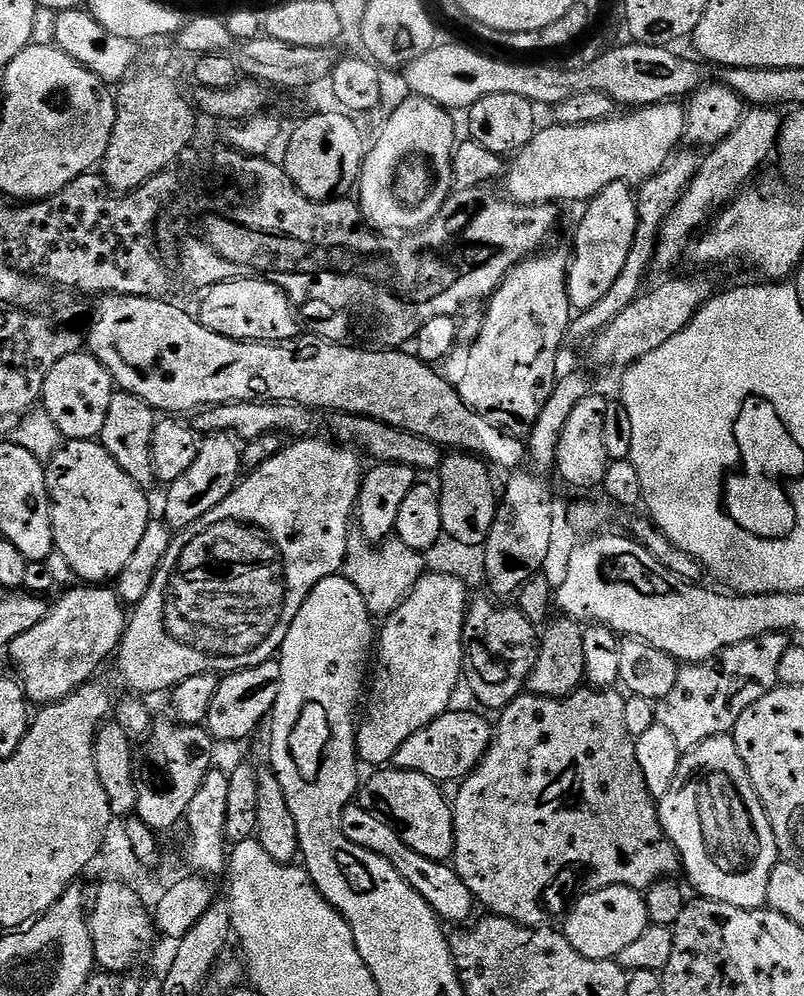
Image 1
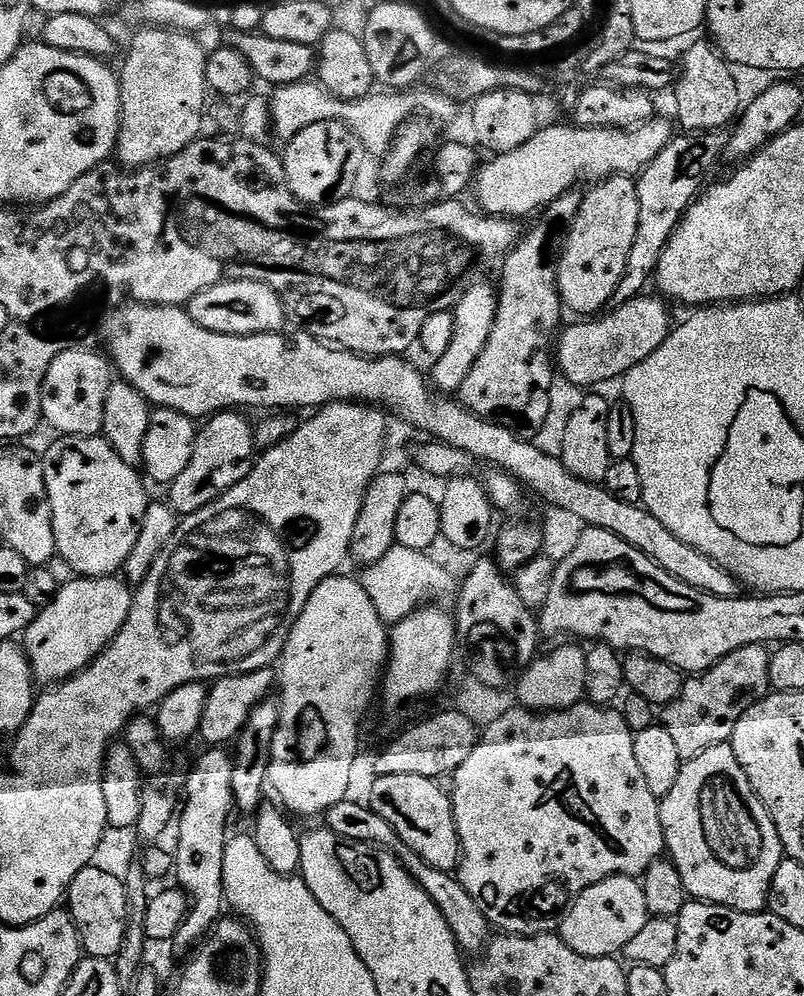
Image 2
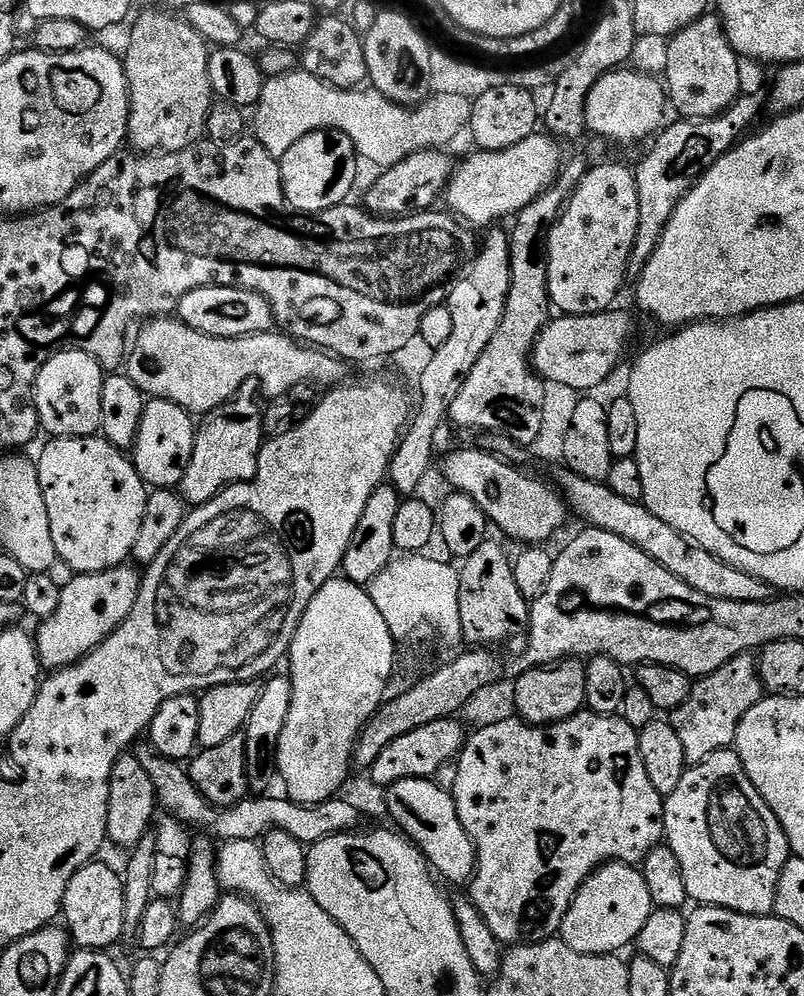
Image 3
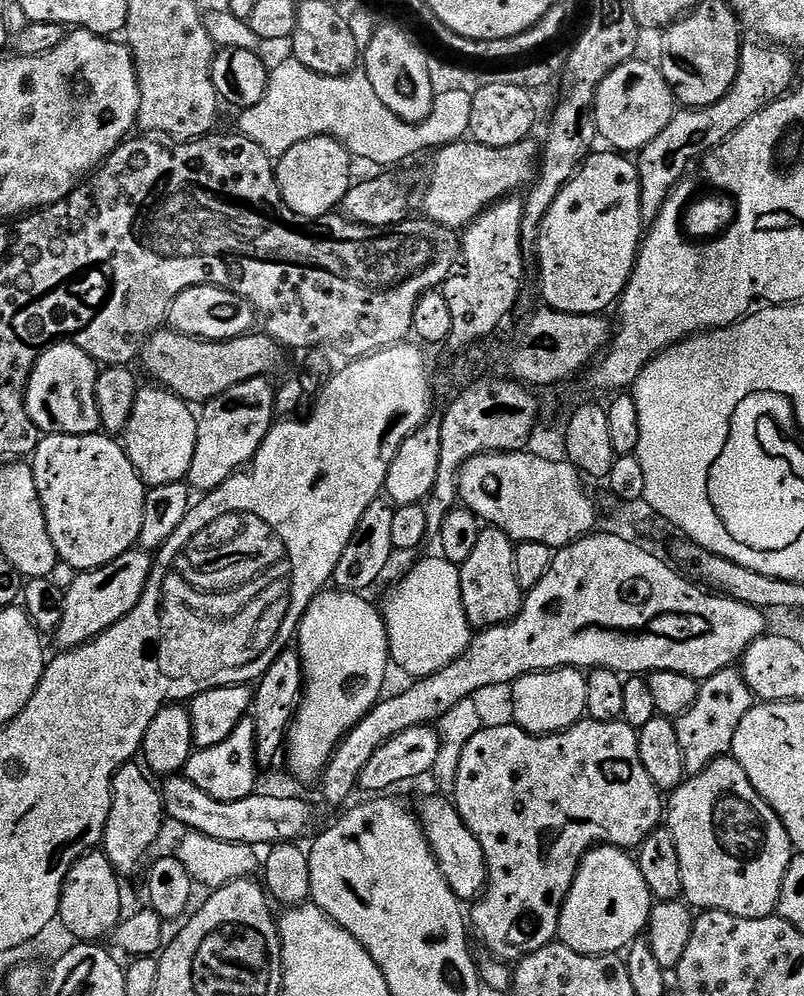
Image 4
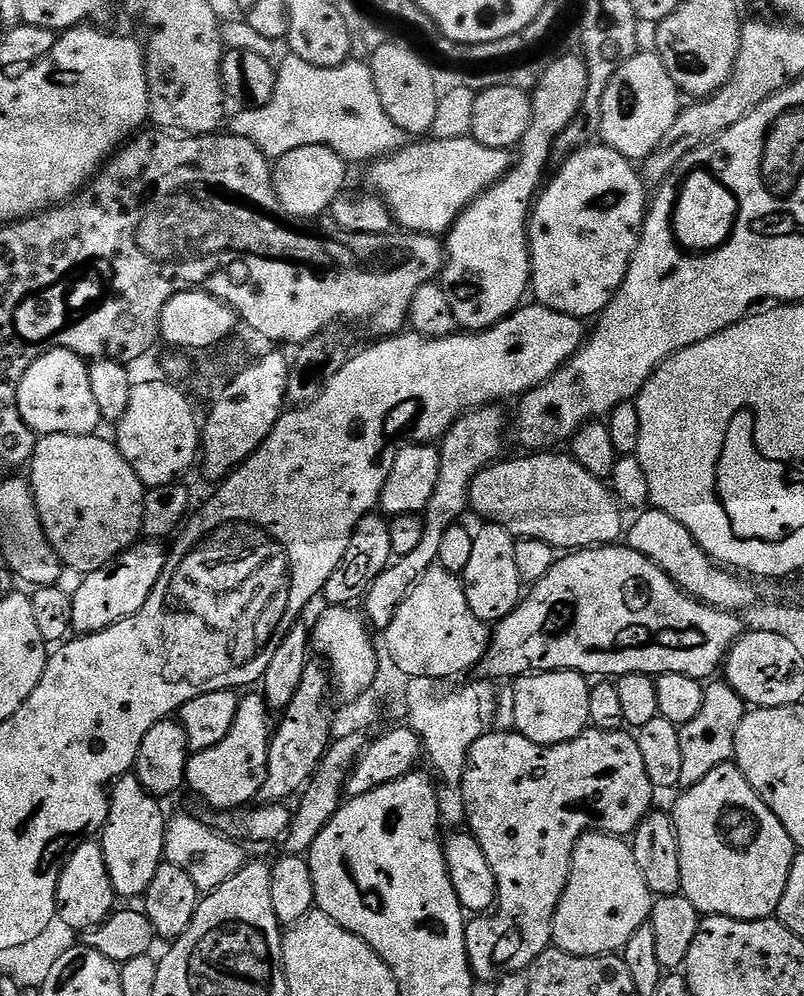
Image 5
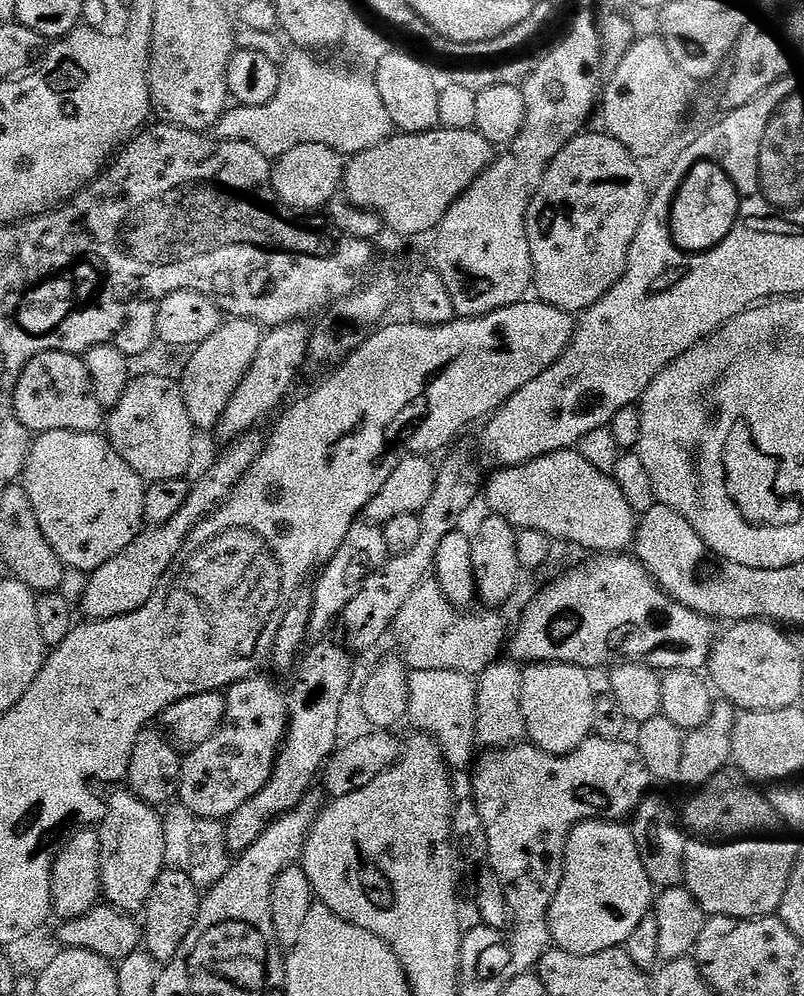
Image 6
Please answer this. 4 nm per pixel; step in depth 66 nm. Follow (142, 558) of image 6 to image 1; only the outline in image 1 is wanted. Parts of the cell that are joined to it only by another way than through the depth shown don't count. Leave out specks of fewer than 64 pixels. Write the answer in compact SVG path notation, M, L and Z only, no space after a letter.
M72 586L57 604L48 609L46 618L38 622L26 634L14 638L10 645L12 664L15 675L24 685L24 693L28 695L33 705L43 706L58 700L64 700L77 688L89 683L92 676L100 668L100 663L108 655L115 653L120 647L120 639L124 636L126 627L126 608L121 604L120 597L108 586Z

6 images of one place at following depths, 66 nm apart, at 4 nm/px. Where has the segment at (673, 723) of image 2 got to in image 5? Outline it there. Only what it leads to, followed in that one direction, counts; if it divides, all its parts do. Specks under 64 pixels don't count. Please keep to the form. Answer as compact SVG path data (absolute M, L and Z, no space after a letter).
M726 682L709 683L704 690L702 710L690 718L690 722L679 725L682 742L682 778L681 789L694 786L710 774L710 770L718 770L718 766L729 763L736 755L738 726L746 711L744 699Z

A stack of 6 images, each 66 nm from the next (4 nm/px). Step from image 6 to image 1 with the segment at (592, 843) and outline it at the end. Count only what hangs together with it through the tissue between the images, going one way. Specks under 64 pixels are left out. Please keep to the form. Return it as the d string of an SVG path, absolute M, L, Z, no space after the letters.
M610 886L579 897L563 924L562 931L570 946L574 946L578 954L595 960L616 960L622 949L630 946L630 942L637 940L638 934L650 926L643 895L637 889L626 886Z

